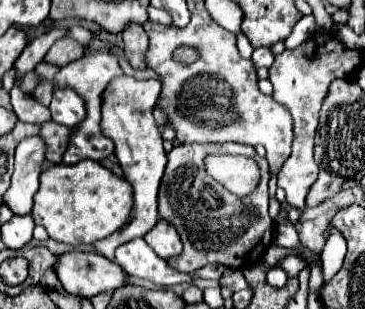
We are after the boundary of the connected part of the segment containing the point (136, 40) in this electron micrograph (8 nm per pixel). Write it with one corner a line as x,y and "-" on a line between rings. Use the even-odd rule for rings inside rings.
129,22
123,32
123,42
125,42
125,56
129,58
131,66
137,68
137,70
143,70
145,68
145,62
141,60
141,56
145,56
145,48
149,46
147,42
147,36
145,36
145,30
141,24
135,24
135,22

